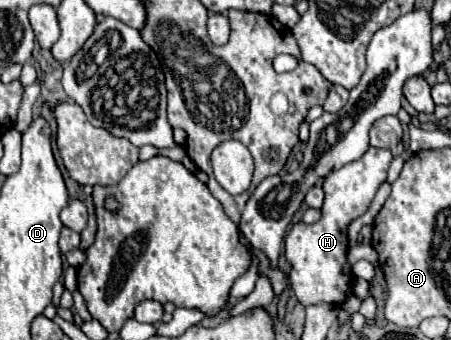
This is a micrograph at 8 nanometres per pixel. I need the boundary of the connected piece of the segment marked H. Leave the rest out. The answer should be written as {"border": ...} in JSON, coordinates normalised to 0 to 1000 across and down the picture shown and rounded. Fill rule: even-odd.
{"border":[[[816,435],[816,447],[745,506],[718,524],[718,600],[710,612],[714,635],[701,659],[652,659],[634,688],[634,765],[643,771],[643,841],[661,888],[678,900],[696,894],[745,894],[758,900],[785,859],[785,812],[763,800],[772,747],[772,665],[780,647],[803,635],[829,588],[843,541],[856,529],[869,453],[856,435]]]}

